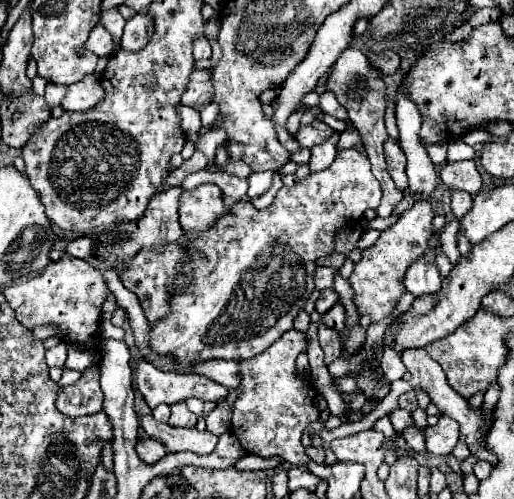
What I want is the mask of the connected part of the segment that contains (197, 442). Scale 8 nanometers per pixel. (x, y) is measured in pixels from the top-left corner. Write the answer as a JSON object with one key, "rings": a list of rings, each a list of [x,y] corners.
{"rings":[[[152,414],[142,418],[142,428],[146,436],[160,440],[170,452],[190,450],[196,454],[210,454],[218,444],[218,436],[208,430],[198,432],[196,428],[172,428],[168,424],[156,422]]]}

